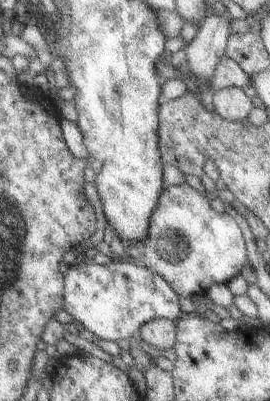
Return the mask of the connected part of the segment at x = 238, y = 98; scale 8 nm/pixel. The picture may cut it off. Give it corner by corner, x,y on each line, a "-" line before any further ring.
228,86
213,91
213,109
223,120
245,120
252,108
252,99
245,95
243,88

